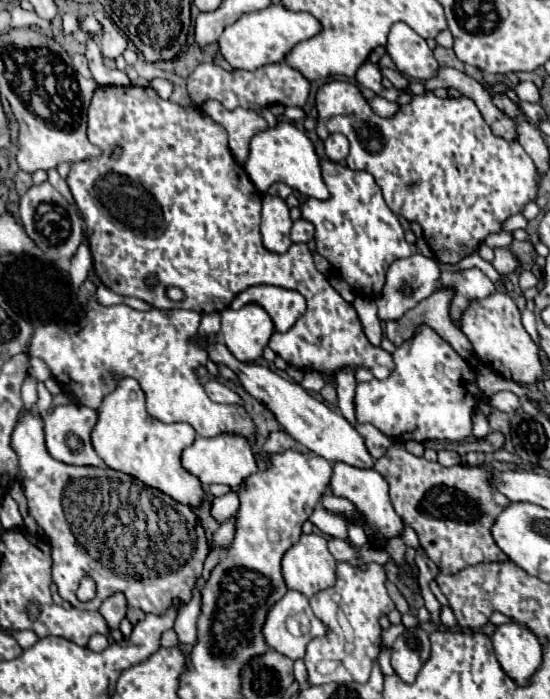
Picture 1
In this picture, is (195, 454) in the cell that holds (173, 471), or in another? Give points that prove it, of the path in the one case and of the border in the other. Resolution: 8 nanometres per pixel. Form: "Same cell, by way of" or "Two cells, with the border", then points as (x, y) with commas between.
Two cells, with the border (197, 436), (192, 445), (184, 449), (181, 456), (181, 464), (188, 473), (197, 477), (204, 487)

